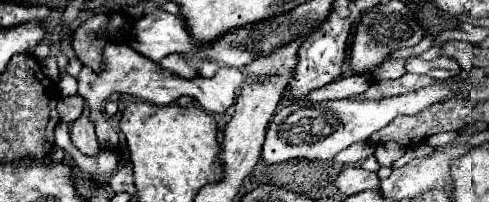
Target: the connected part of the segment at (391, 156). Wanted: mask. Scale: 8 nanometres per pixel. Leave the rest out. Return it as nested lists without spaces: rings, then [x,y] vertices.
[[[395,142],[377,145],[374,156],[380,166],[392,167],[393,163],[405,154],[405,148]]]

